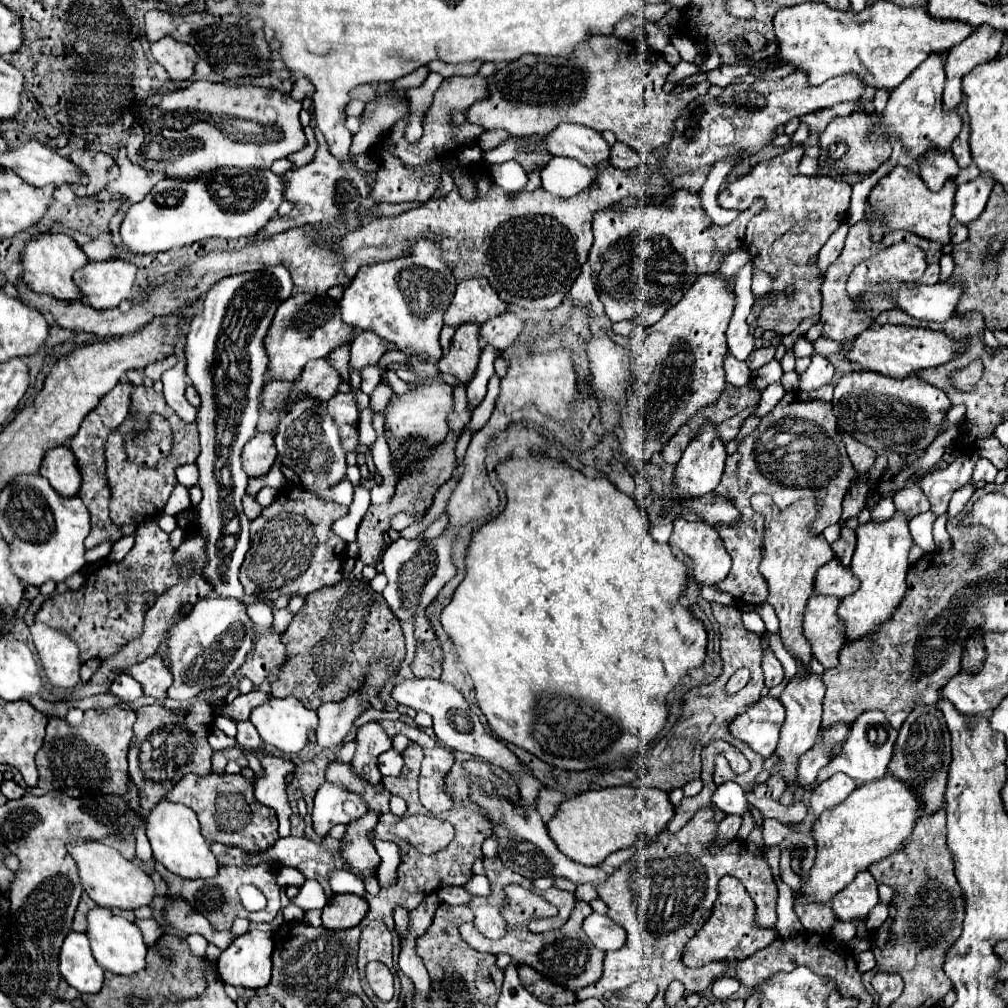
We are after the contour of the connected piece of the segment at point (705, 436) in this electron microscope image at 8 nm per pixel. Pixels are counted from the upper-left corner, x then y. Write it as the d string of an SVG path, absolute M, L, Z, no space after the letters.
M713 421L703 423L701 431L689 441L683 457L677 463L677 469L675 469L677 491L675 491L675 495L681 499L685 495L699 497L699 495L713 491L719 485L719 479L721 479L721 473L723 473L723 467L725 467L725 457L727 457L725 443L717 437L717 425Z

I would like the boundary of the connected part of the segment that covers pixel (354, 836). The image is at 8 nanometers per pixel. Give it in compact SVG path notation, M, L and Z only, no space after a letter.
M367 813L363 819L349 823L345 841L341 843L341 855L347 857L355 867L359 867L359 871L365 875L365 889L371 895L379 893L381 889L373 873L375 867L381 863L381 859L369 839L369 831L377 825L377 819L379 819L377 815Z

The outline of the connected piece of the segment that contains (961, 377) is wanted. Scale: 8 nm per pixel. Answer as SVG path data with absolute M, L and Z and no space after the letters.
M975 359L967 367L951 373L951 385L955 385L957 389L963 389L963 391L971 391L971 387L975 387L975 383L979 381L981 373L983 373L983 363L981 363L981 359Z

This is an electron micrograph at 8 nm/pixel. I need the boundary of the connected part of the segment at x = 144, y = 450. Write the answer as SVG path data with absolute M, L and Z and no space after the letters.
M161 415L151 417L147 433L127 437L129 459L139 465L155 467L159 459L169 459L171 451L173 451L173 431L167 419Z

